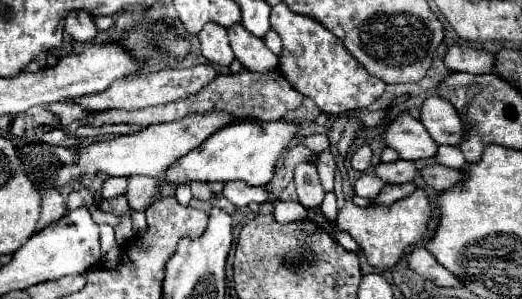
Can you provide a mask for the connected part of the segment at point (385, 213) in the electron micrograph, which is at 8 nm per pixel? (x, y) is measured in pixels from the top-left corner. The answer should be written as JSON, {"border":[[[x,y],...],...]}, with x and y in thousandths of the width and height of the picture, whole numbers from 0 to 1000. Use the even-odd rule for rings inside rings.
{"border":[[[795,639],[776,666],[757,672],[745,692],[684,692],[680,679],[661,679],[646,719],[646,759],[665,773],[699,839],[703,873],[718,893],[741,900],[757,886],[780,833],[818,779],[818,732],[826,726],[826,679],[814,639]]]}

